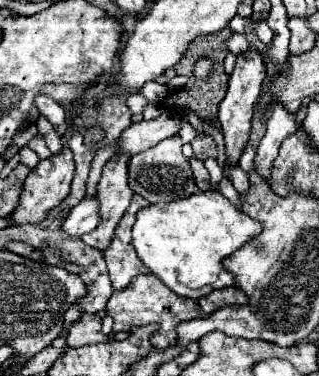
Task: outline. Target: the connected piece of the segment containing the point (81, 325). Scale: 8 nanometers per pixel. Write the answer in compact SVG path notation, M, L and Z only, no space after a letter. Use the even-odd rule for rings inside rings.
M83 314L77 322L71 324L71 328L65 334L69 348L79 348L85 344L99 344L109 340L105 334L101 334L101 318L97 314Z

